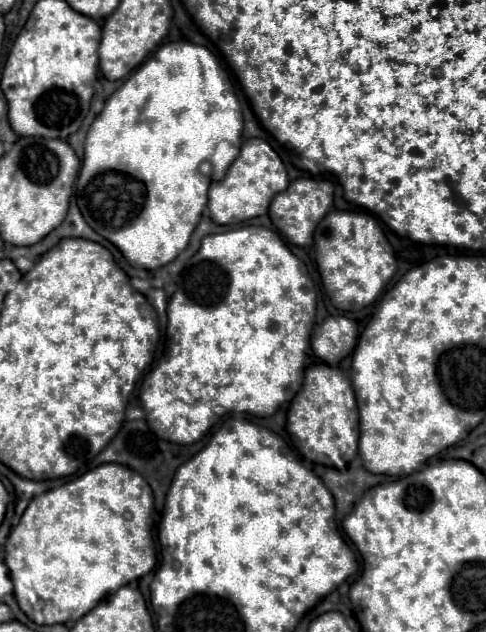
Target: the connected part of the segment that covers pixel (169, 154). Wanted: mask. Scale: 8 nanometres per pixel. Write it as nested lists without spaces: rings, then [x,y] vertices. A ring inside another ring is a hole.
[[[176,41],[176,43],[166,43],[162,47],[158,47],[156,55],[152,55],[148,61],[144,61],[132,75],[130,79],[110,95],[110,99],[106,101],[106,107],[102,109],[102,113],[96,117],[96,121],[92,123],[92,127],[88,129],[86,135],[86,145],[84,145],[84,161],[82,161],[82,169],[78,175],[78,183],[76,183],[76,195],[78,195],[78,207],[86,219],[86,223],[100,233],[104,239],[108,239],[112,245],[116,245],[122,255],[126,257],[126,261],[134,267],[142,267],[142,269],[158,269],[170,261],[174,261],[178,257],[180,251],[184,251],[188,247],[190,235],[196,229],[200,215],[206,207],[206,193],[210,189],[210,185],[214,181],[222,181],[226,169],[232,165],[234,157],[238,157],[240,147],[242,147],[242,111],[240,111],[240,103],[236,99],[234,93],[234,85],[232,79],[228,75],[228,71],[220,65],[220,61],[202,45],[194,45],[188,41]],[[208,161],[212,165],[212,173],[204,175],[200,171],[200,163]]]

